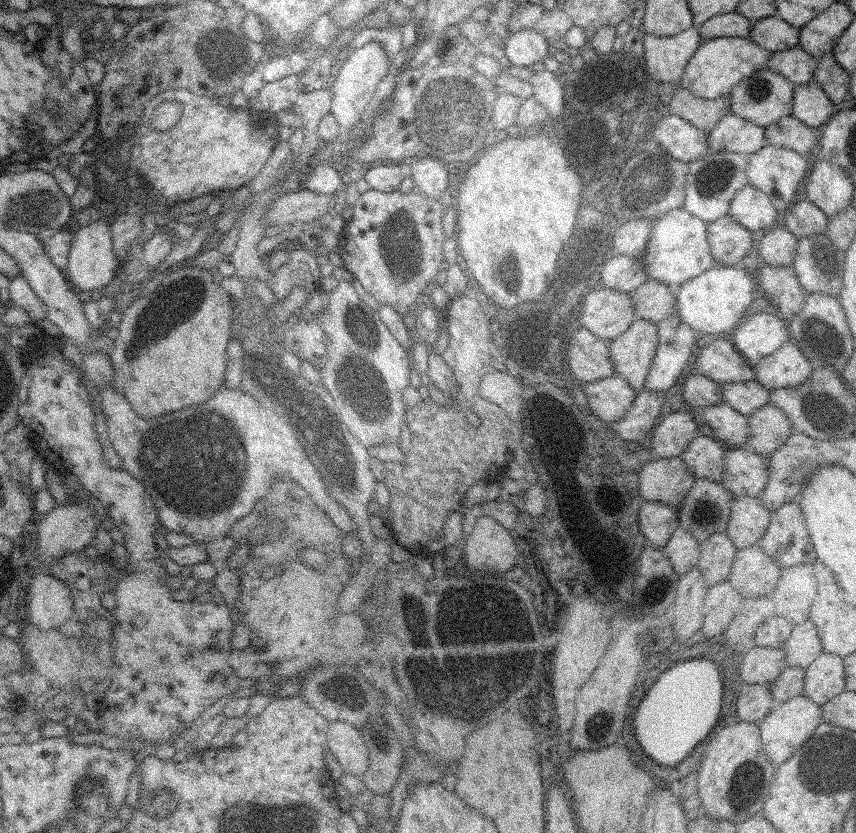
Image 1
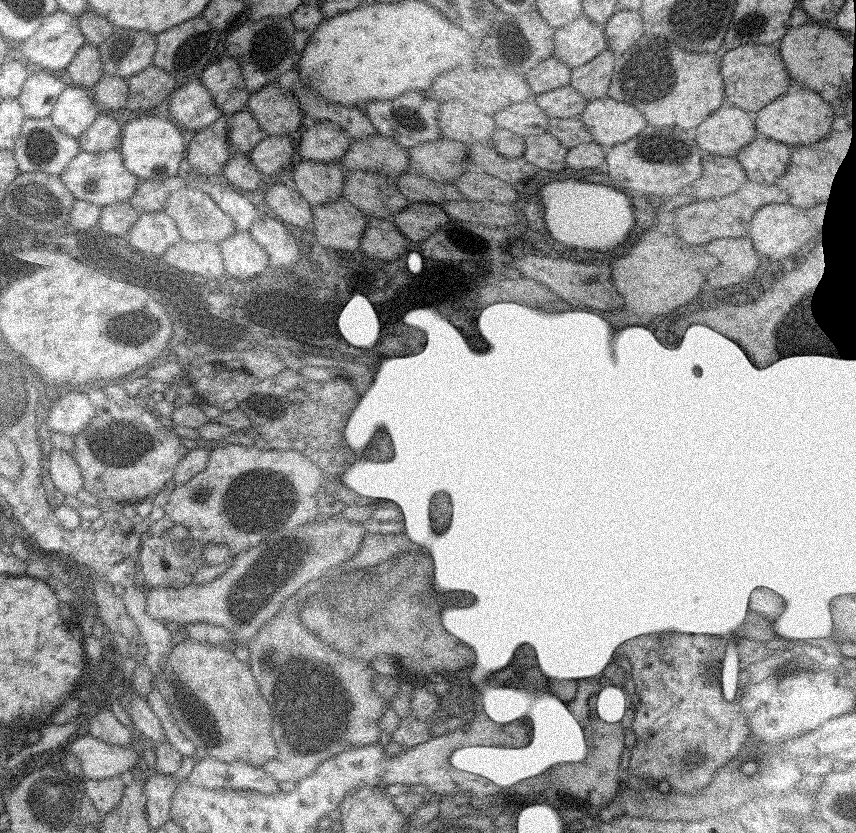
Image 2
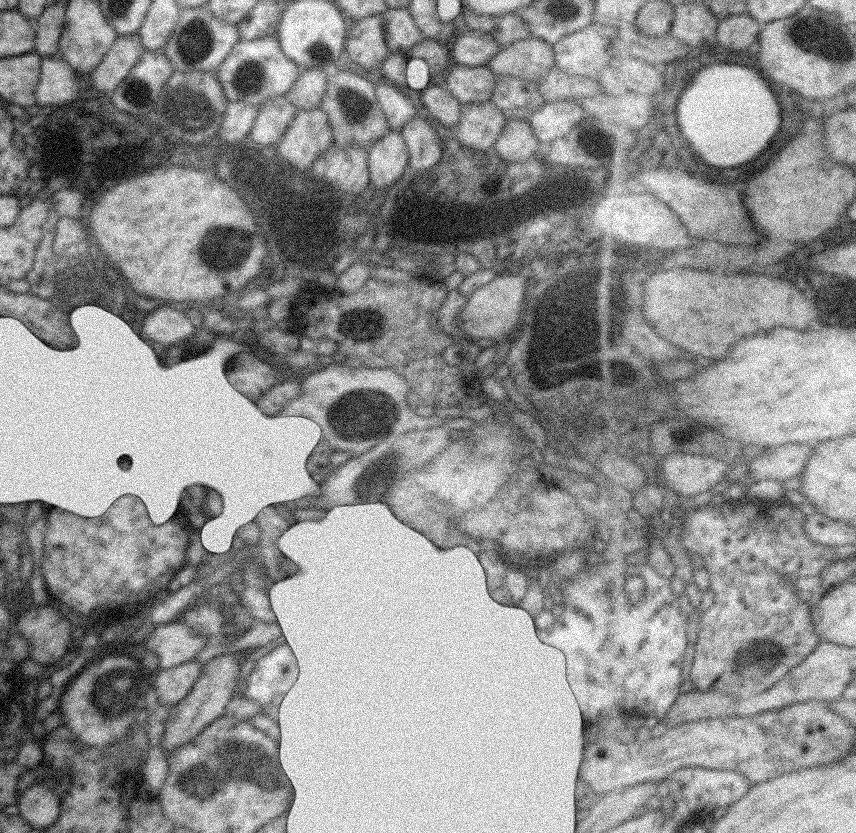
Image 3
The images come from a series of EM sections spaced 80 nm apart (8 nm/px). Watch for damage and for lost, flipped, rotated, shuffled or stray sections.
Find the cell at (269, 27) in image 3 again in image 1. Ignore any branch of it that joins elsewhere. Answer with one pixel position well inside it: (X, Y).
(729, 243)

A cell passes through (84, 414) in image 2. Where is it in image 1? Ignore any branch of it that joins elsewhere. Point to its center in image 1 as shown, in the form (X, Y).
(428, 177)

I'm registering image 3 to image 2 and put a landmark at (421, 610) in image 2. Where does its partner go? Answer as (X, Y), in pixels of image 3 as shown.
(514, 490)

